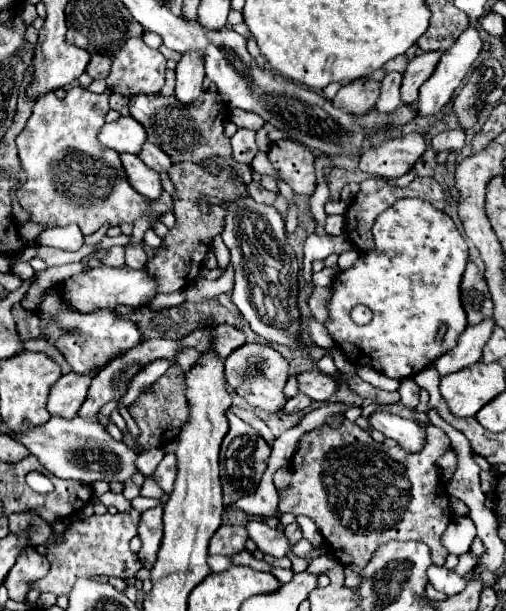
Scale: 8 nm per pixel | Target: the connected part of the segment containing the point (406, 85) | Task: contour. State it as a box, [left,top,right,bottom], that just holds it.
[402,52,444,102]

